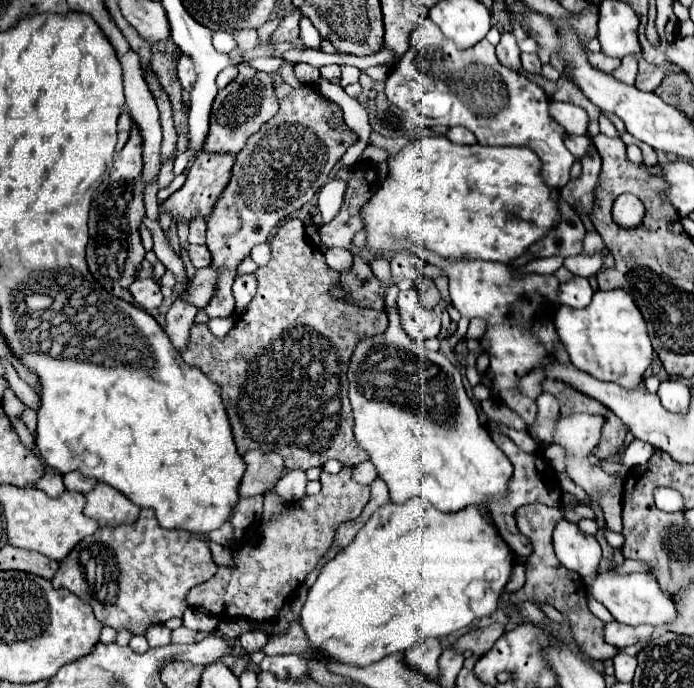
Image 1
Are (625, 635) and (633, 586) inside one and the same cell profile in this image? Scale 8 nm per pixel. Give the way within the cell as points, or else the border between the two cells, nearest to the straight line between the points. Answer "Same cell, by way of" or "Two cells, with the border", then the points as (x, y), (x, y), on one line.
Two cells, with the border (614, 619), (616, 619), (618, 622), (621, 622), (622, 624), (629, 624), (630, 626), (652, 625), (655, 626), (655, 629), (657, 631)

